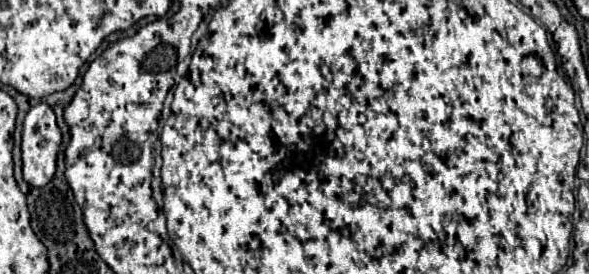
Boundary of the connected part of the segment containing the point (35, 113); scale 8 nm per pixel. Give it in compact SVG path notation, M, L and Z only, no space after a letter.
M41 102L29 108L21 132L23 180L29 186L45 186L53 178L59 144L61 132L51 106Z

